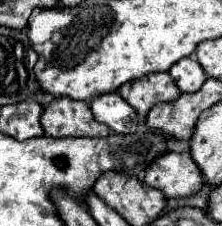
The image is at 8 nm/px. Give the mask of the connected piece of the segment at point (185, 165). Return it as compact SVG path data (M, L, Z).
M169 152L147 168L143 182L151 188L159 188L167 198L189 198L199 192L205 178L189 152Z

